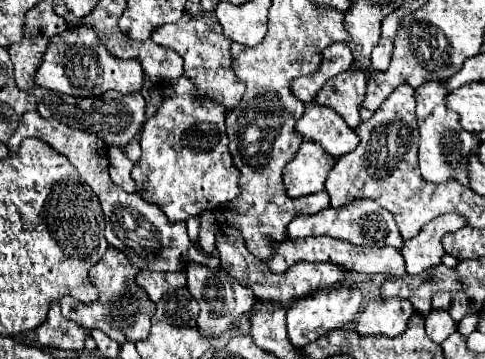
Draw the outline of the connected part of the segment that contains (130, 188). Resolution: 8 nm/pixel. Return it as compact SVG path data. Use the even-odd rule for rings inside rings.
M109 147L109 173L111 173L111 179L115 185L123 187L127 193L135 193L135 183L131 181L131 167L133 163L129 163L129 159L125 159L123 155L123 149L113 149Z

